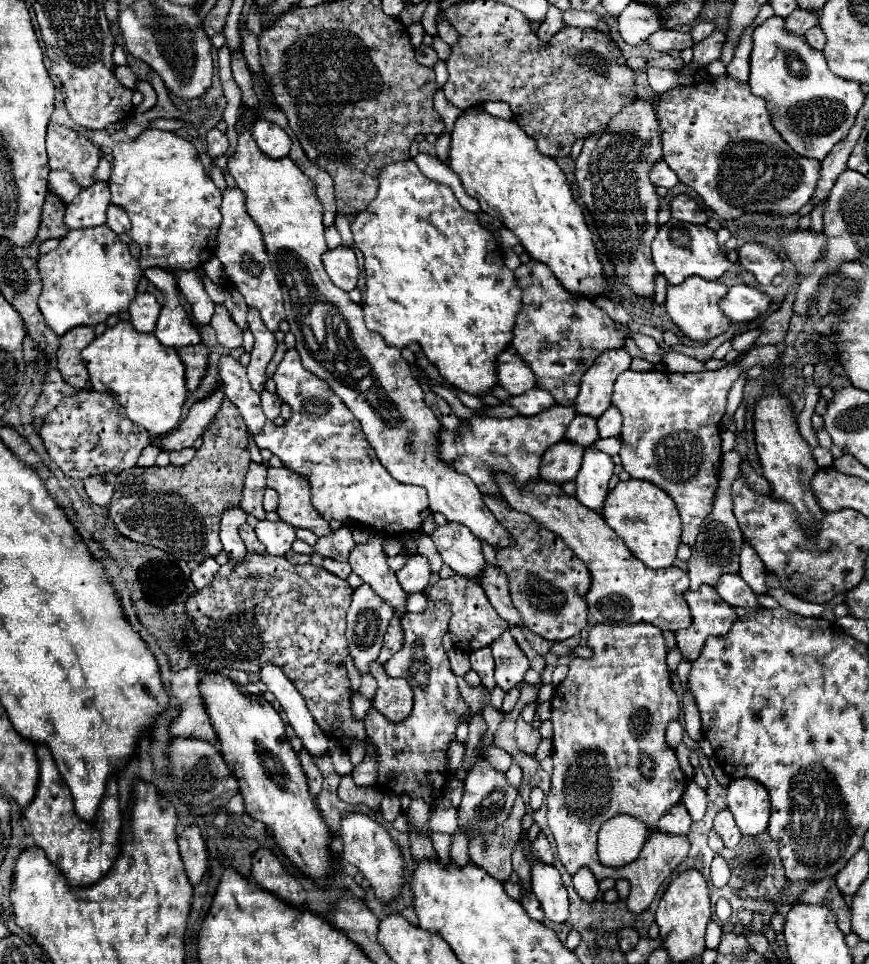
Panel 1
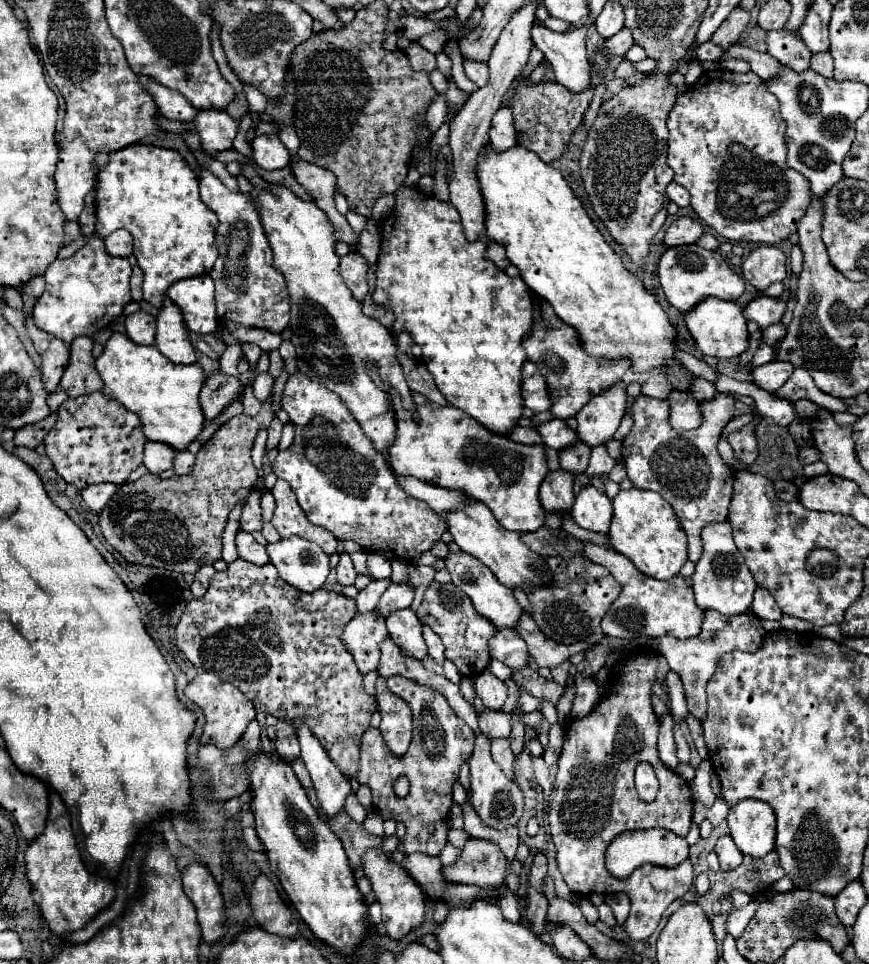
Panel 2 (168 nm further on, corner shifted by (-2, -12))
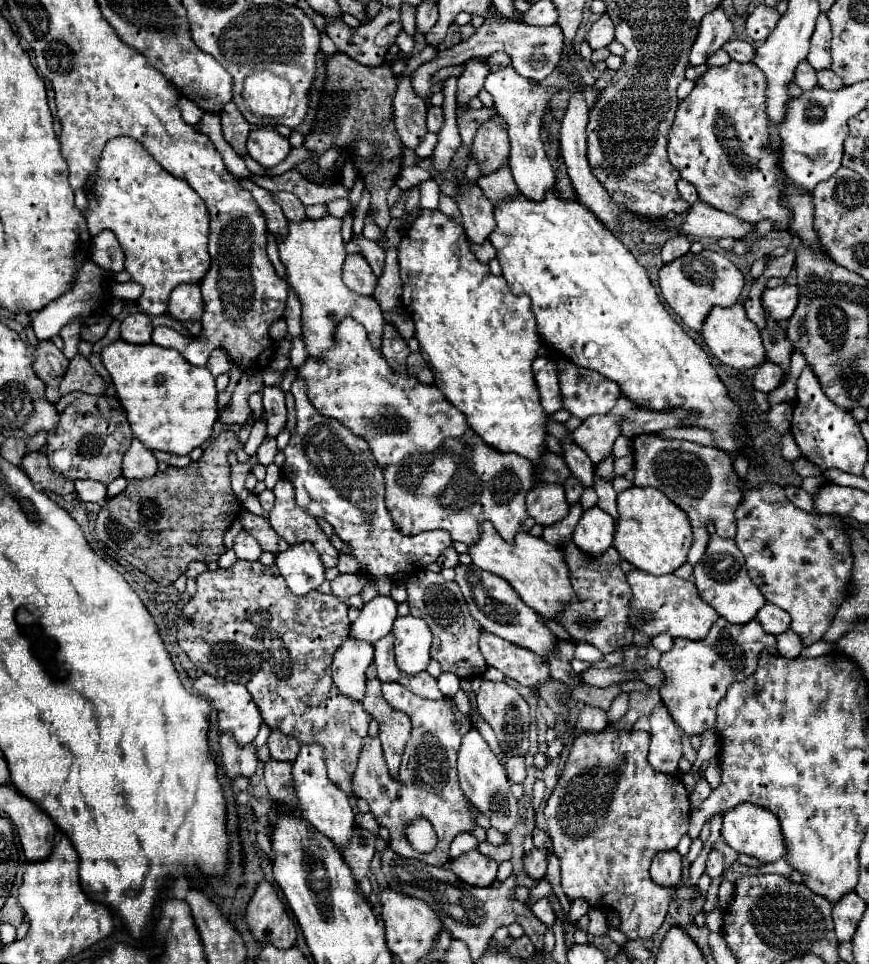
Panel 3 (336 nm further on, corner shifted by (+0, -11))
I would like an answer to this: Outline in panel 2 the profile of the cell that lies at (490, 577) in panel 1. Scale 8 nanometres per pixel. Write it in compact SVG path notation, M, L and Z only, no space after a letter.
M523 614L519 626L519 636L527 642L529 646L529 654L531 658L537 662L539 668L557 668L561 666L565 660L569 660L573 654L587 650L589 646L583 642L577 644L561 644L561 642L551 642L551 638L547 638L539 626L535 624L535 620L529 614Z

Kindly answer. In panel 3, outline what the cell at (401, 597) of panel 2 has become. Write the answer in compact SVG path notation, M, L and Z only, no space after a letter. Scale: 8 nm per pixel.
M377 595L361 609L361 615L351 625L351 633L357 639L365 639L375 643L385 637L393 629L393 621L397 617L397 603L391 595Z

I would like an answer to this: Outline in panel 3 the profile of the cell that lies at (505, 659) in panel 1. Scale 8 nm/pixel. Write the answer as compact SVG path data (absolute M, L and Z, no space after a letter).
M513 755L505 761L505 769L507 769L507 777L511 781L517 781L517 783L523 783L527 771L525 771L525 757L523 755Z

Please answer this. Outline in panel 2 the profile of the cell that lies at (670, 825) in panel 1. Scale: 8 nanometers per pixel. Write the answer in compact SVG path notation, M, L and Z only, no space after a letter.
M659 828L623 832L607 848L607 868L615 878L627 878L637 866L641 866L645 862L655 864L655 866L675 868L681 862L685 862L687 858L689 858L689 844L685 842L685 838L679 838L677 834L673 834L669 830L659 830Z

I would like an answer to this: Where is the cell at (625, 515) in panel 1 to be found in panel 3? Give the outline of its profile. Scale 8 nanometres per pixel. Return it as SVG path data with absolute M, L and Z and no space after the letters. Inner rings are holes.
M629 487L617 495L617 511L619 521L615 525L613 547L619 551L621 559L627 559L633 567L651 575L673 573L687 561L687 553L693 541L689 519L661 491L653 487ZM631 519L635 519L639 525L625 523Z

